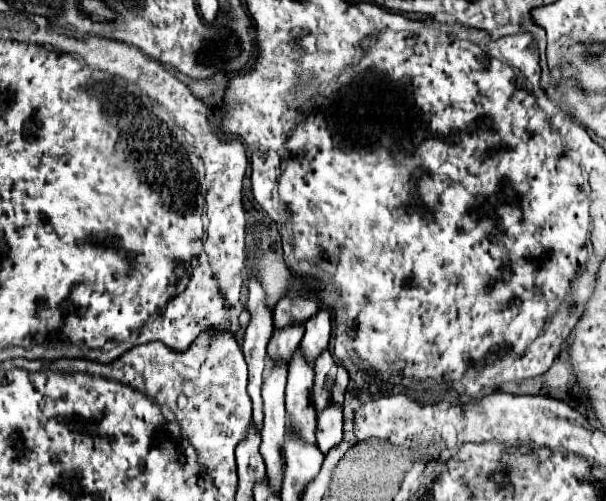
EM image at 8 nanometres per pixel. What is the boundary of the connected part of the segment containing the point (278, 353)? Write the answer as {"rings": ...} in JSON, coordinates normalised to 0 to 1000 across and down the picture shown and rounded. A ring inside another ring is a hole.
{"rings":[[[480,649],[470,657],[450,661],[450,673],[447,673],[444,693],[441,693],[447,721],[470,717],[470,725],[477,725],[483,705],[490,701],[490,693],[497,685],[497,673],[500,673],[500,649]]]}

